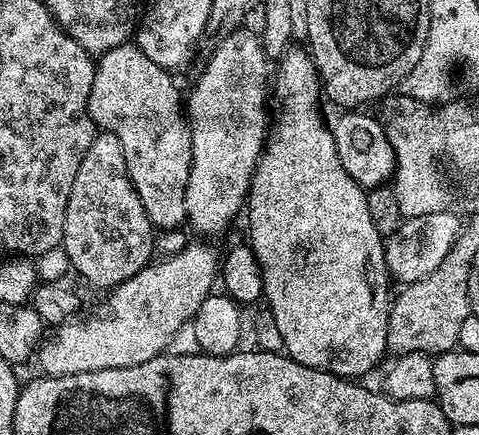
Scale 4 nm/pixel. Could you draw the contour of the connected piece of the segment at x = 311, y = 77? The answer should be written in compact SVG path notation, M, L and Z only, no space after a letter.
M289 49L283 58L279 59L280 71L275 71L274 86L276 82L276 98L280 101L280 111L276 114L270 126L270 133L264 143L263 153L252 174L252 182L249 184L246 201L246 215L248 214L248 238L253 254L260 265L261 280L263 282L263 301L266 309L274 316L278 330L281 332L281 344L283 353L287 354L298 364L306 364L310 368L318 368L327 374L336 374L340 378L360 380L363 374L368 374L380 361L388 350L388 312L390 309L390 293L388 294L388 282L390 275L388 265L384 259L385 239L374 228L374 220L370 220L370 204L364 187L360 186L350 176L350 173L342 166L339 160L338 150L335 148L335 140L329 123L324 123L320 115L320 102L322 103L322 87L320 75L316 73L316 65L312 63L312 55L307 49Z

